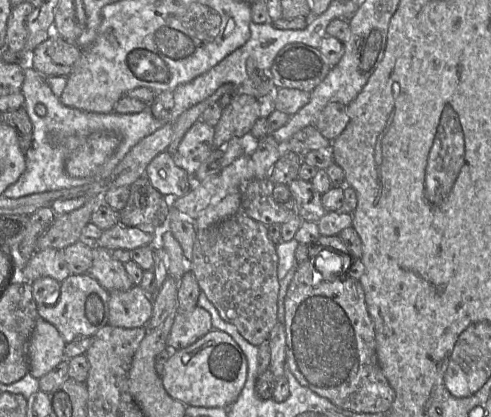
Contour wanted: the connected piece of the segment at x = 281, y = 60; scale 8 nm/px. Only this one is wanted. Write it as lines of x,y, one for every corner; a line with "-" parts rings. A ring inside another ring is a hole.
303,43
285,45
268,71
276,88
294,88
311,93
331,70
318,48

